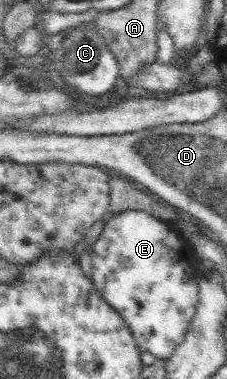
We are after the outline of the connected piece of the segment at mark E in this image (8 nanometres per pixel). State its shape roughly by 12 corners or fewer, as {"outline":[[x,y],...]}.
{"outline":[[106,217],[93,285],[141,350],[171,358],[199,303],[174,225]]}

